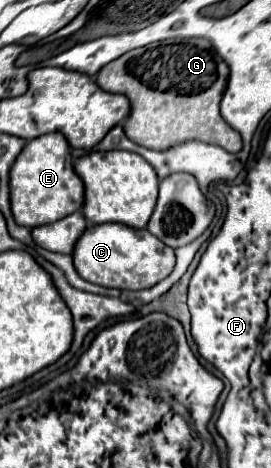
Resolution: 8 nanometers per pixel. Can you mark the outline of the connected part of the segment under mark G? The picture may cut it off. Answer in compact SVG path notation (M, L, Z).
M167 39L151 43L111 61L97 73L97 85L105 91L127 95L133 111L125 121L131 141L165 151L185 141L219 145L225 151L241 151L241 135L219 115L219 103L227 85L229 69L203 39Z

